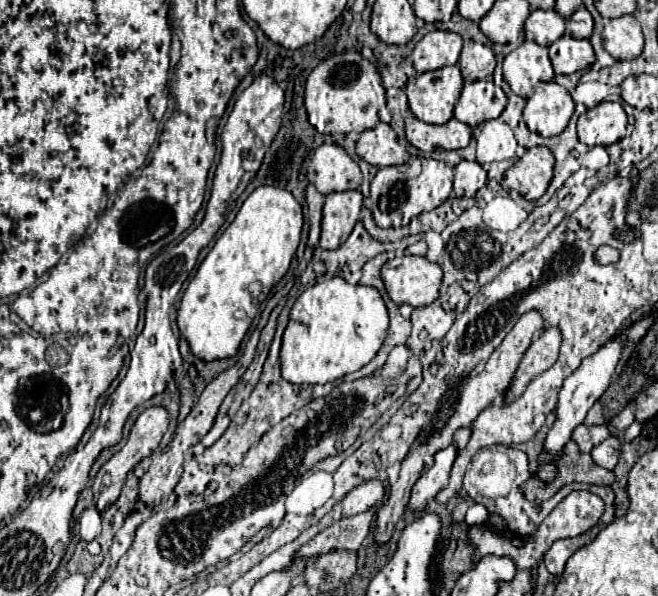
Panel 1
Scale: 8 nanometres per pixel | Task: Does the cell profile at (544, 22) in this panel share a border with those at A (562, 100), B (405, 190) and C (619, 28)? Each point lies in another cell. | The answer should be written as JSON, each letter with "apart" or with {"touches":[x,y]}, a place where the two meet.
{"A":"apart","B":"apart","C":"apart"}

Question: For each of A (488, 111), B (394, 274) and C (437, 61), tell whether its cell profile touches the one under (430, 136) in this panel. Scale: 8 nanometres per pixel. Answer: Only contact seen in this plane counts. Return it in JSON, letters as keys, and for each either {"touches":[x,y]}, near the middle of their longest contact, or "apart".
{"A":{"touches":[464,123]},"B":"apart","C":"apart"}

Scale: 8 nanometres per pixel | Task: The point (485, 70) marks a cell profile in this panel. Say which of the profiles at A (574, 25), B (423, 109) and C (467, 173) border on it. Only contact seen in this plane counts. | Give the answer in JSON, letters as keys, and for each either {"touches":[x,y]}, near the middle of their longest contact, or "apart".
{"A":"apart","B":{"touches":[460,72]},"C":"apart"}

